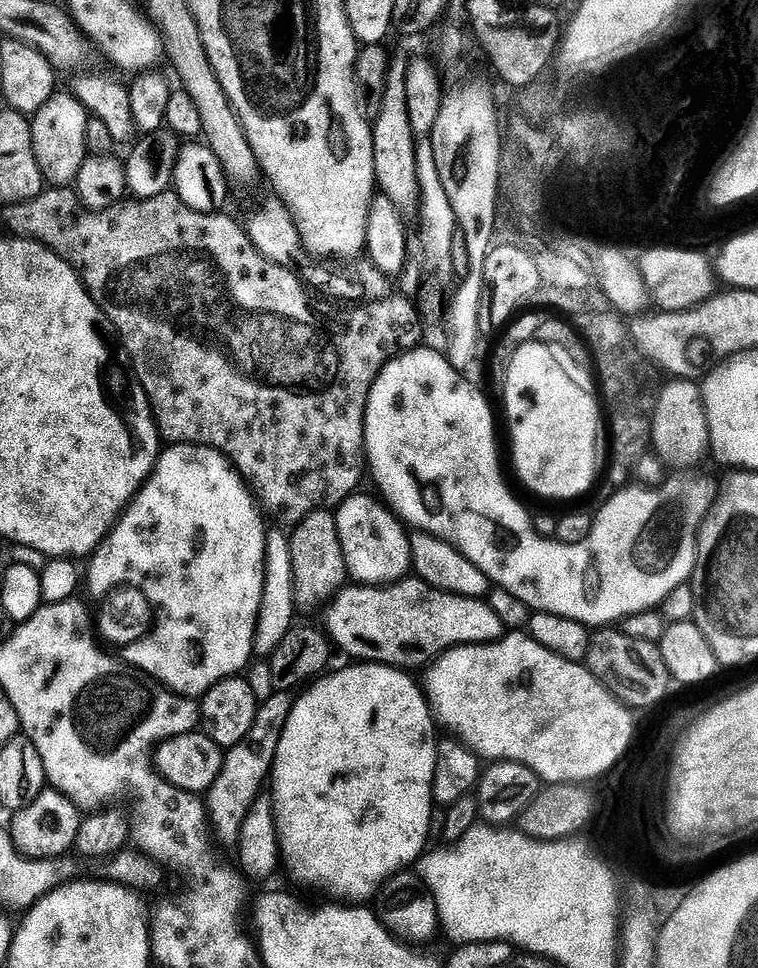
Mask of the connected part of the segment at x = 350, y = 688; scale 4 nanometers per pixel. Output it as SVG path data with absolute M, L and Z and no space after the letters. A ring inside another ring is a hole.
M356 662L353 668L344 668L341 672L333 671L317 679L307 690L295 697L292 713L286 722L282 742L278 742L278 754L272 763L270 786L275 803L276 831L279 835L279 847L283 855L288 855L292 868L304 880L312 884L325 884L336 888L344 902L368 902L372 895L379 893L385 883L397 875L407 864L415 865L425 855L424 847L428 844L428 835L432 832L432 783L436 773L436 754L438 751L438 721L423 687L411 680L407 671L389 668L386 664L375 662Z

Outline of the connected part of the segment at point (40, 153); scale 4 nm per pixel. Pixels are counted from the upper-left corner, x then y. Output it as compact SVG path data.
M68 90L53 92L46 106L42 106L42 110L31 117L34 154L49 185L57 188L75 185L84 161L90 156L86 142L88 119L88 112L82 102L78 102L78 98Z

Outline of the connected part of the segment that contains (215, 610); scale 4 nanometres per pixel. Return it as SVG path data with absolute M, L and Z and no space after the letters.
M174 444L161 451L160 459L156 461L156 469L144 483L144 487L137 492L132 503L124 509L108 539L103 540L99 548L92 553L87 561L88 568L86 564L86 588L96 588L96 592L104 592L104 588L112 588L116 580L132 580L132 584L144 584L144 592L148 592L148 596L152 596L152 600L160 604L160 628L156 628L156 636L152 636L152 640L136 644L136 648L128 652L129 669L139 670L145 677L159 682L163 687L181 696L200 698L218 681L241 675L249 667L254 656L252 643L256 637L256 620L260 616L260 603L264 593L264 559L268 541L268 532L266 527L264 528L264 520L260 517L259 511L261 512L261 509L249 485L233 468L227 456L215 452L213 448L202 448L199 444Z

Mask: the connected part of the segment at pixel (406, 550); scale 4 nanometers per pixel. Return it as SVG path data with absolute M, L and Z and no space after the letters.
M360 495L349 496L334 512L349 577L360 586L387 586L405 579L412 568L412 542L405 525L387 507Z

